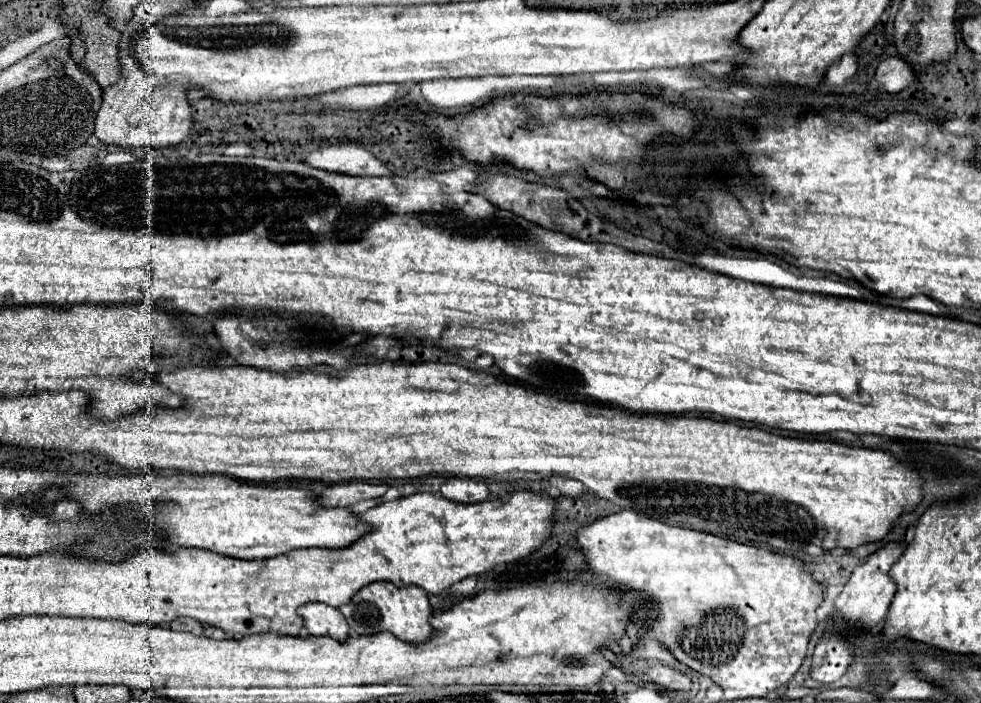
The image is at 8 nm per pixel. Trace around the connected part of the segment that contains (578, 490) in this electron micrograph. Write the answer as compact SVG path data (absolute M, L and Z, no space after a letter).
M551 477L551 479L549 479L549 483L551 483L553 487L557 487L557 489L559 489L559 493L561 493L561 495L565 495L565 497L577 497L577 495L581 495L581 493L583 493L583 485L581 485L581 483L577 483L577 481L571 481L571 479Z

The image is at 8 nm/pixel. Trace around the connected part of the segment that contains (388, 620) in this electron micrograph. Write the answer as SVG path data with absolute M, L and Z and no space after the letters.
M377 581L371 585L365 585L359 589L347 605L341 605L339 611L345 615L351 635L369 635L377 631L389 631L401 641L407 643L419 643L427 641L431 637L431 607L427 593L421 587L395 587L393 583L387 581Z

